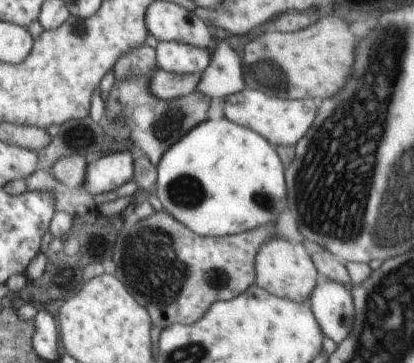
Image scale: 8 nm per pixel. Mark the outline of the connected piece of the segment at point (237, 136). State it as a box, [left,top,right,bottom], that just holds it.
[152,117,287,237]

